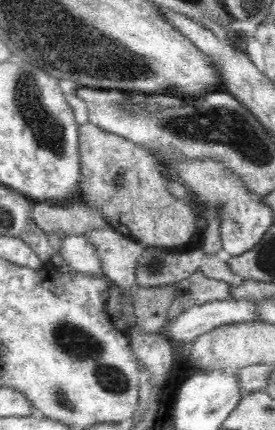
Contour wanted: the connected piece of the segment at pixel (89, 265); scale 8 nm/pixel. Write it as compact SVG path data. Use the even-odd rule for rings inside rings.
M69 235L64 237L64 258L70 266L80 269L86 275L104 276L101 258L86 235Z

